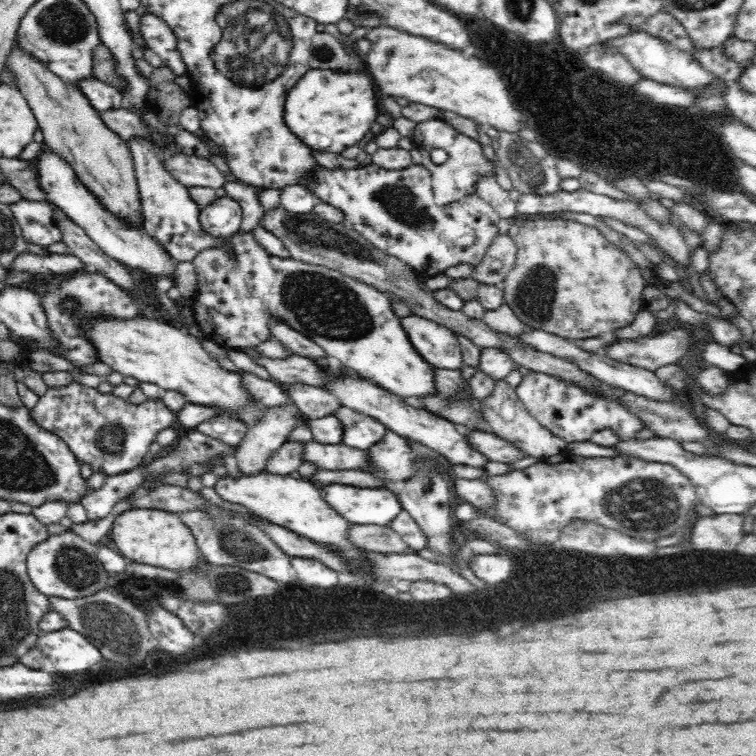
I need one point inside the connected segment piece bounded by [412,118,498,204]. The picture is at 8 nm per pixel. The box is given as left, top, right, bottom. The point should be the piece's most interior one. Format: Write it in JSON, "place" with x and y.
{"place":[458,176]}

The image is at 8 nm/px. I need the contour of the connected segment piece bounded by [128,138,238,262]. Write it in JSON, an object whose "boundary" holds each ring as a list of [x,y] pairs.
{"boundary":[[[145,140],[128,142],[135,166],[135,181],[139,196],[140,215],[145,224],[156,237],[156,241],[179,262],[193,262],[200,253],[218,248],[226,253],[229,260],[236,262],[238,252],[232,235],[214,235],[203,230],[200,221],[200,205],[192,199],[189,188],[176,182],[162,167],[161,158],[166,152]]]}

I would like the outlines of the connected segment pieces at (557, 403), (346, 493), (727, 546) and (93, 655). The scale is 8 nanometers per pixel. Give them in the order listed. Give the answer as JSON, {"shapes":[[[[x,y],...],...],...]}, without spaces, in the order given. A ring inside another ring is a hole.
{"shapes":[[[[530,372],[514,389],[521,403],[542,426],[568,442],[590,441],[592,433],[601,428],[612,428],[621,440],[628,440],[636,438],[636,431],[642,429],[636,418],[613,402],[592,396],[542,373]]],[[[330,484],[319,489],[332,511],[356,524],[385,525],[404,510],[399,496],[386,484],[368,487]]],[[[698,515],[690,530],[690,548],[734,552],[745,535],[742,529],[743,519],[744,515]]],[[[70,627],[42,632],[36,648],[45,655],[48,668],[58,672],[82,672],[102,658],[92,641]]]]}

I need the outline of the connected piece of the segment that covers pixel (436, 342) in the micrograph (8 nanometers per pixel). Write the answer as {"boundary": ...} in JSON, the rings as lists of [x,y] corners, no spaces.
{"boundary":[[[421,316],[402,319],[408,336],[418,352],[436,369],[458,370],[464,360],[453,331]]]}

